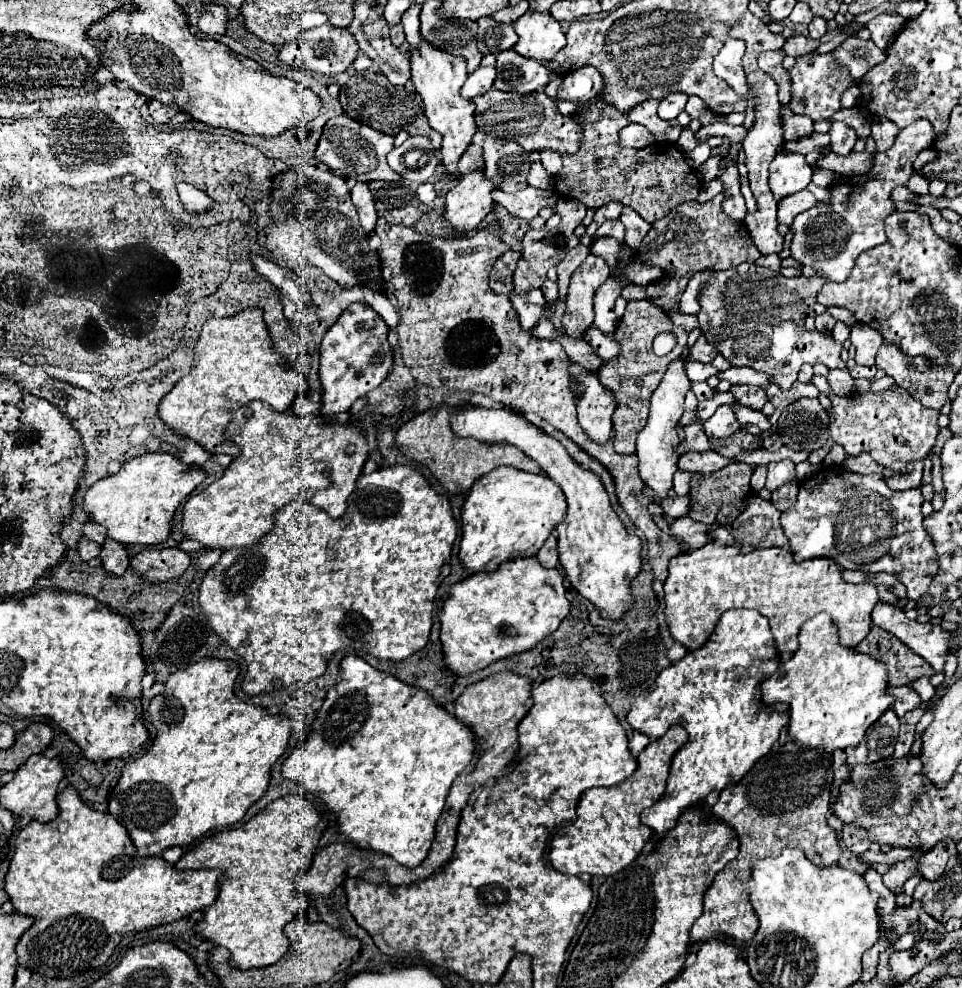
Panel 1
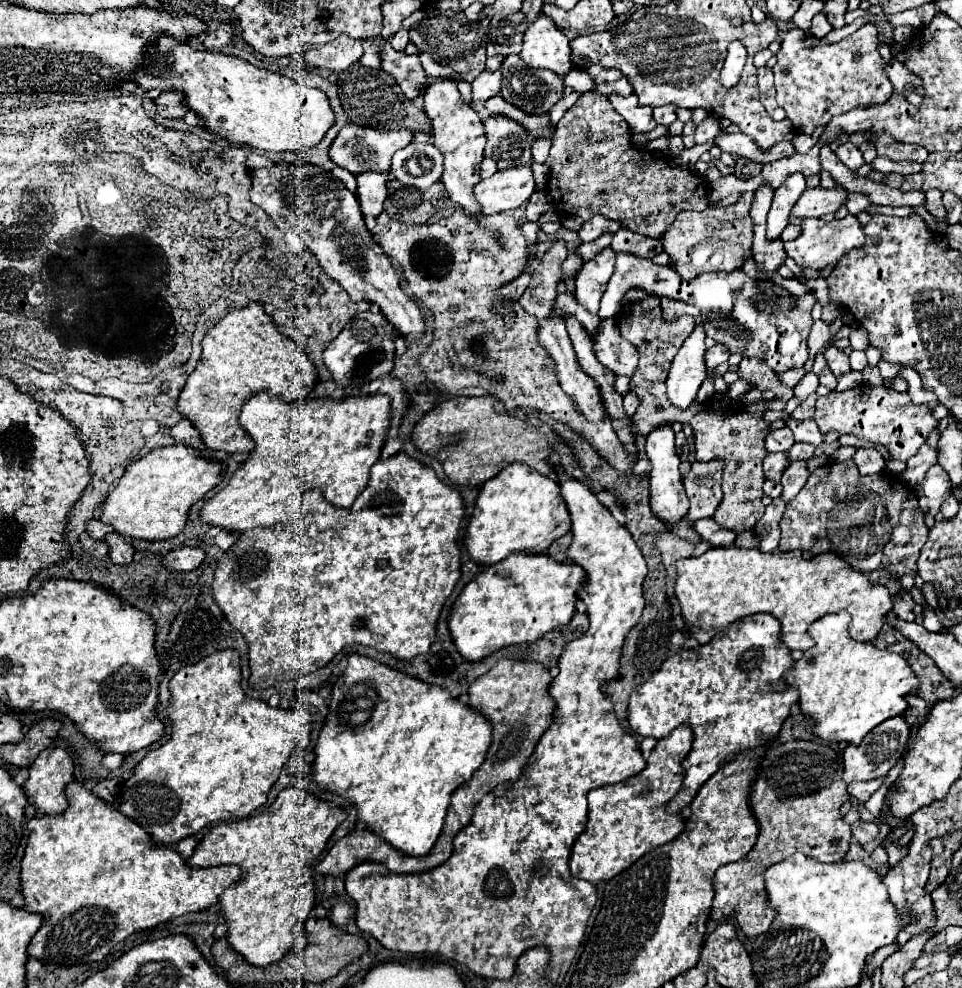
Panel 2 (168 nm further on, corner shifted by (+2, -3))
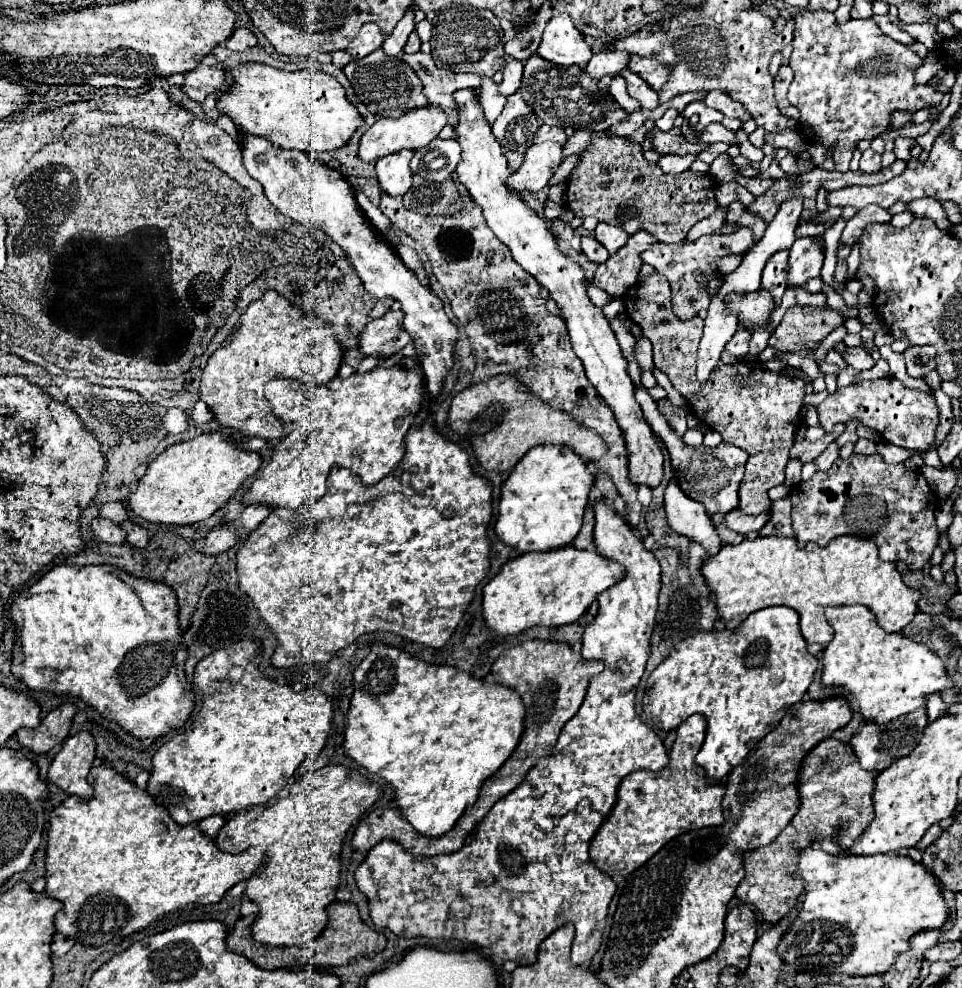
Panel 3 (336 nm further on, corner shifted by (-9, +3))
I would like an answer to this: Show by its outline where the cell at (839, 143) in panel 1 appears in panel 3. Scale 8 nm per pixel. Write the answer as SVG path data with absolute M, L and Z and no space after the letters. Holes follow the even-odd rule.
M866 149L860 157L860 171L862 173L878 173L882 167L880 167L880 155L872 149Z

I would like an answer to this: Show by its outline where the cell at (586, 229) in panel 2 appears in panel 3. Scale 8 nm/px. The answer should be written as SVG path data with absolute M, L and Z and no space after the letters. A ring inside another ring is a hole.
M598 223L598 227L594 229L594 237L610 251L610 253L616 253L616 249L620 249L626 239L628 239L628 233L624 233L620 227L614 227L614 225L608 225L608 223Z

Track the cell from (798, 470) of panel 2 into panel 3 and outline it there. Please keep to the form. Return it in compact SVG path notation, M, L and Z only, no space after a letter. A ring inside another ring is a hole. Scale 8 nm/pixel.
M830 443L830 447L826 447L826 449L820 453L820 457L814 459L818 471L826 471L826 469L838 459L838 451L840 451L840 447L838 447L836 443Z

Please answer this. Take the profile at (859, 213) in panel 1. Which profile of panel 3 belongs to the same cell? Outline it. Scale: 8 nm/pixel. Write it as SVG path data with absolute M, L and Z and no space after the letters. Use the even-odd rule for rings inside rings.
M800 237L790 247L788 287L802 287L810 277L818 277L824 263L824 249L818 237Z

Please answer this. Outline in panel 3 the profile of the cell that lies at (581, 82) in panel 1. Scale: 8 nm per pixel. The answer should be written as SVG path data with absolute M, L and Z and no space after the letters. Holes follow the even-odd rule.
M632 55L630 61L628 61L628 69L632 69L632 73L642 77L654 91L660 91L660 87L668 79L668 67L660 65L656 59L646 59L646 57Z

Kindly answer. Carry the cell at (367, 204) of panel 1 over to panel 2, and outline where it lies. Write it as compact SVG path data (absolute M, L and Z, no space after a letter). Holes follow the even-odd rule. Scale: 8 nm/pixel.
M367 171L357 175L357 199L365 215L377 217L383 211L383 201L387 197L389 173Z

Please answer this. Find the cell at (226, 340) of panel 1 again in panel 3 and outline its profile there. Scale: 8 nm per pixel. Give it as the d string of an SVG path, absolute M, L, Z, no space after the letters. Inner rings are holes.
M266 291L262 299L252 301L248 305L248 309L240 317L240 327L208 359L202 371L200 399L210 407L210 411L222 427L236 429L246 437L262 437L266 441L282 439L288 433L288 429L278 419L274 419L270 403L264 397L264 385L276 377L296 377L300 383L324 385L336 377L340 361L342 347L336 341L336 335L316 315L304 315L276 291Z

